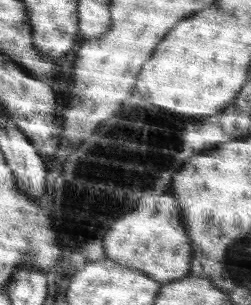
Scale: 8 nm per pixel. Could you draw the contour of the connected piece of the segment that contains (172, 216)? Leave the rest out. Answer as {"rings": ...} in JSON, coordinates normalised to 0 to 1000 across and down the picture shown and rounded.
{"rings":[[[677,620],[637,643],[566,649],[550,672],[474,711],[414,777],[422,843],[486,872],[598,902],[645,931],[749,905],[765,872],[765,784],[725,715],[725,675]]]}

